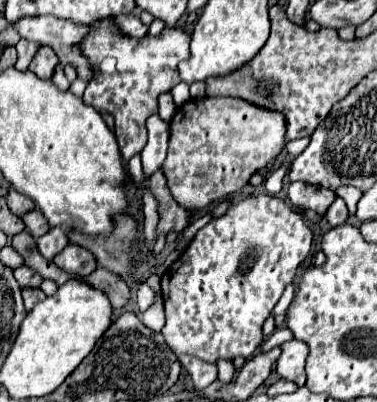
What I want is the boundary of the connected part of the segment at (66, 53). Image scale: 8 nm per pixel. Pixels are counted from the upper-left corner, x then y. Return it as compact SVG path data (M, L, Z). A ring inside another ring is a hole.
M37 16L19 20L17 30L25 40L33 40L39 44L53 44L53 50L57 52L63 64L71 64L81 80L85 82L91 80L93 68L79 48L83 38L89 34L89 26L73 24L69 20L61 20L55 16Z

